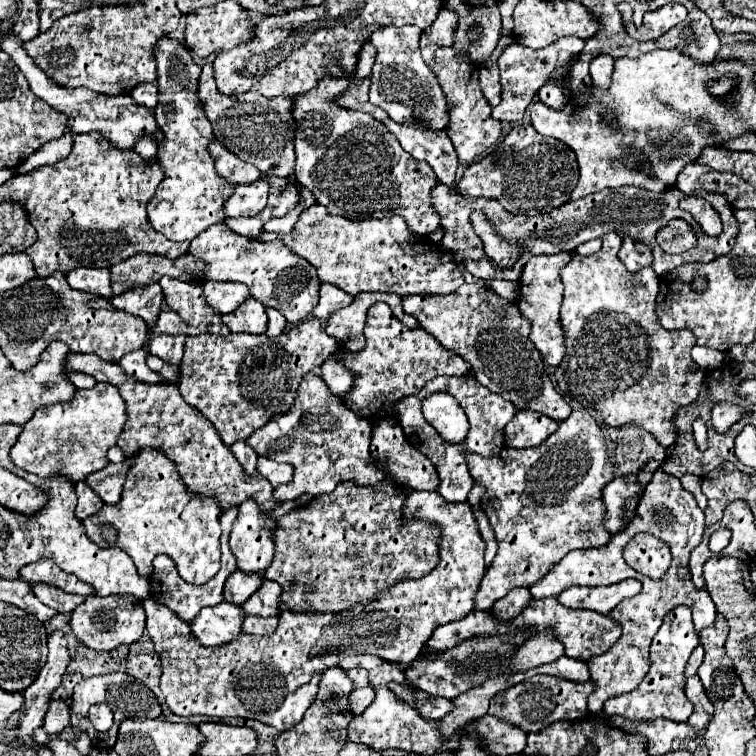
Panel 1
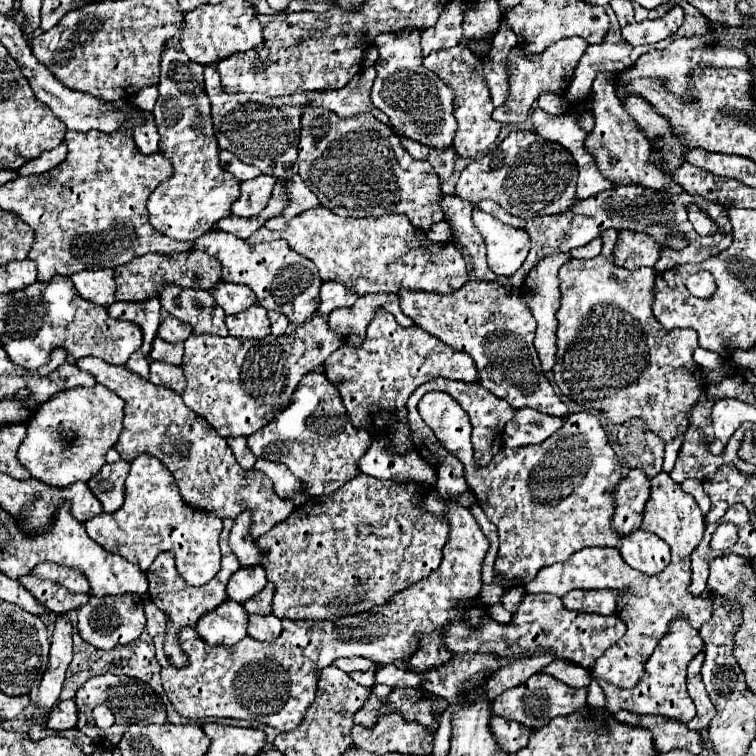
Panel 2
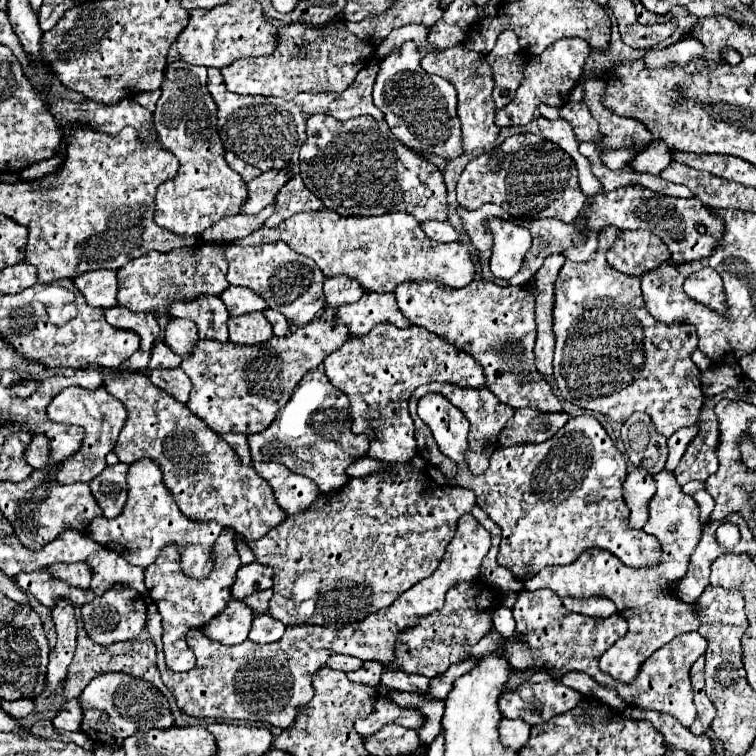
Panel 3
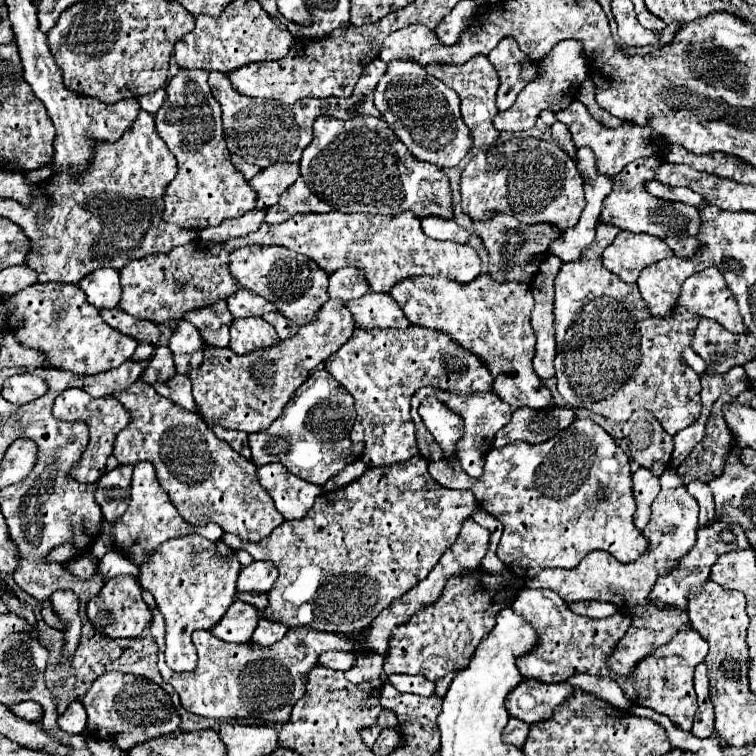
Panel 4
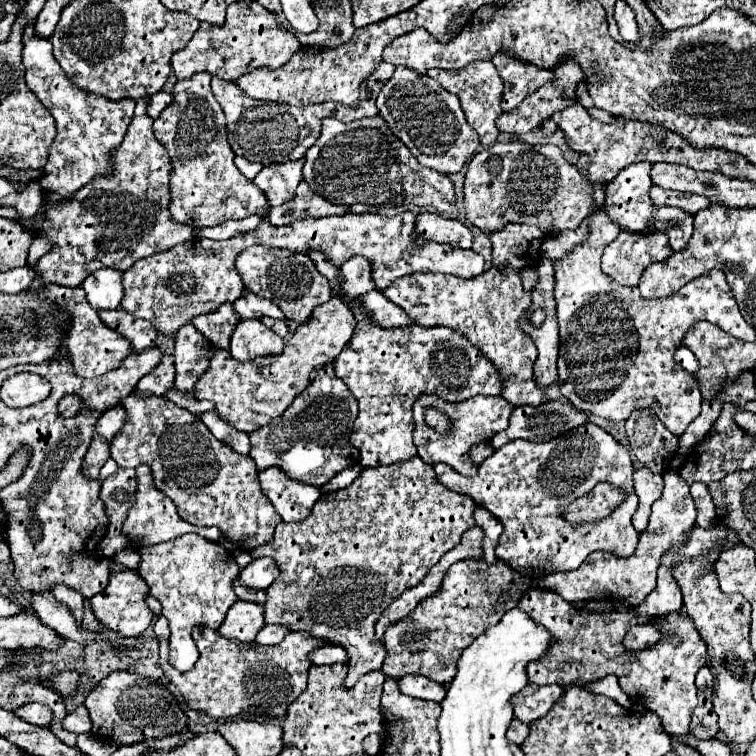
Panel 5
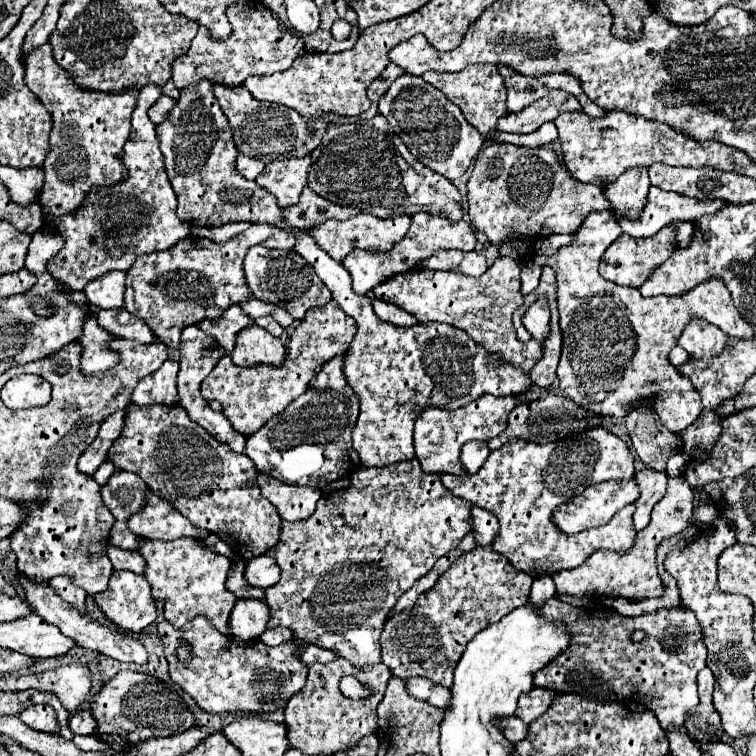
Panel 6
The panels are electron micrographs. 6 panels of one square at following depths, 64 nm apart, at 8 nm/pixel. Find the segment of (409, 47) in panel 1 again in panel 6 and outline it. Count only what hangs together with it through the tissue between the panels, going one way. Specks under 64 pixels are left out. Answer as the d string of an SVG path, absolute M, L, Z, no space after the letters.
M406 72L398 76L396 84L392 84L380 98L378 112L386 116L392 130L424 166L446 176L448 180L460 178L484 144L476 128L464 120L460 108L452 104L452 100L448 100L438 88L432 88L432 84L428 84L422 76L412 76Z

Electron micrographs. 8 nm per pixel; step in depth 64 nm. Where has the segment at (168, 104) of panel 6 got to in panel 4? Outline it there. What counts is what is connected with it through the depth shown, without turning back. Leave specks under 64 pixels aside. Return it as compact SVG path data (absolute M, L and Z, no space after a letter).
M160 88L160 90L152 92L152 94L140 96L140 98L138 98L138 104L140 104L142 110L146 110L146 112L150 112L150 114L156 114L164 100L166 100L166 92L164 92L164 88Z

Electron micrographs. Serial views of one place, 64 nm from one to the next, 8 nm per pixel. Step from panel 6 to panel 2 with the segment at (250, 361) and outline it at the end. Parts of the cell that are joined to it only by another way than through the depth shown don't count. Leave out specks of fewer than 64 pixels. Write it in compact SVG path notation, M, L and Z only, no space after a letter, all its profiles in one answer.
M254 304L252 308L248 308L248 312L226 316L226 328L230 336L236 336L236 338L264 338L270 334L268 316L260 304Z

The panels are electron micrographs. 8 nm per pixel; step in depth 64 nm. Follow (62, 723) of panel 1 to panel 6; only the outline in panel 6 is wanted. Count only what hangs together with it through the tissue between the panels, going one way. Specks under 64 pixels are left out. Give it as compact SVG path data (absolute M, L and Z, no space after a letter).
M80 710L80 712L76 712L74 716L70 716L68 728L70 728L74 734L92 734L92 732L96 730L96 722L94 722L90 710Z

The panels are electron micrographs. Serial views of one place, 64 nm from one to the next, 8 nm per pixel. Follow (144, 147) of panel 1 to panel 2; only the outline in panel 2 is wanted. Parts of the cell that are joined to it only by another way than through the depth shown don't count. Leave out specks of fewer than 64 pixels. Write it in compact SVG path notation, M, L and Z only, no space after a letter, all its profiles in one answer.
M146 112L146 122L136 127L134 131L134 140L136 148L140 153L148 155L159 149L160 136L154 122L154 116Z

